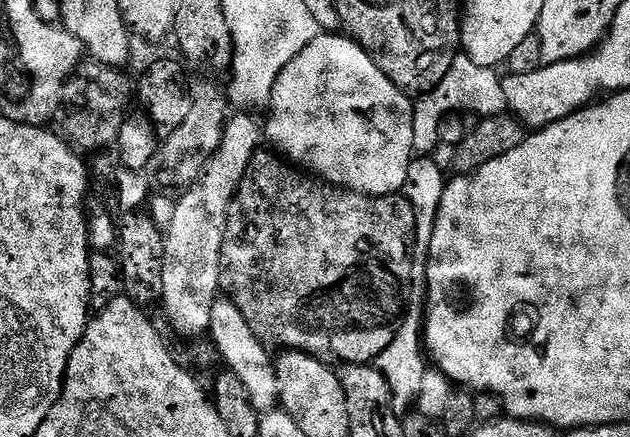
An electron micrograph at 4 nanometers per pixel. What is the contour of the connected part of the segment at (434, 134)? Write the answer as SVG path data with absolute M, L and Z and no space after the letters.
M459 56L449 75L432 93L422 98L422 105L415 111L415 148L420 154L431 155L441 141L441 121L448 115L466 111L468 114L480 113L480 118L498 117L507 105L507 95L503 92L503 77L495 69L486 69L473 63L466 56Z

